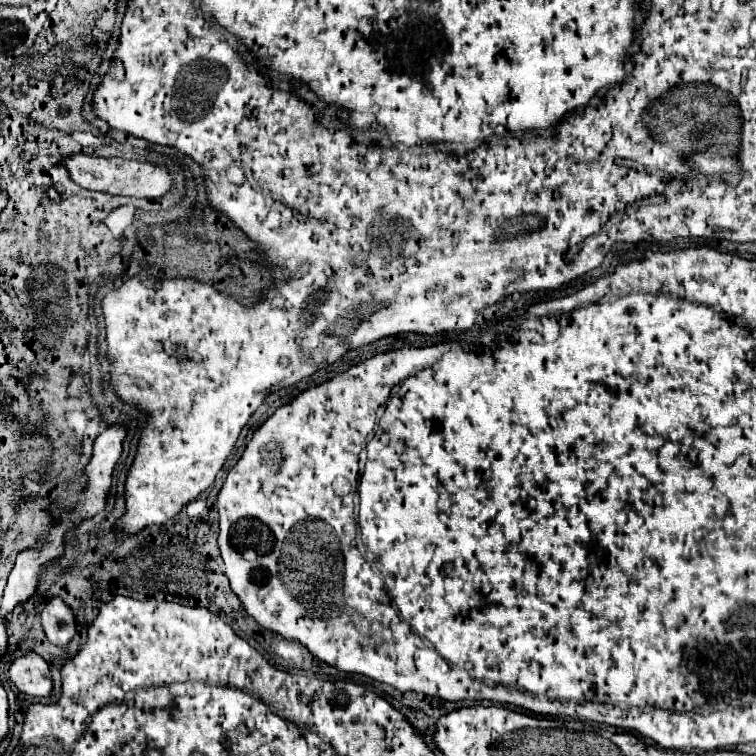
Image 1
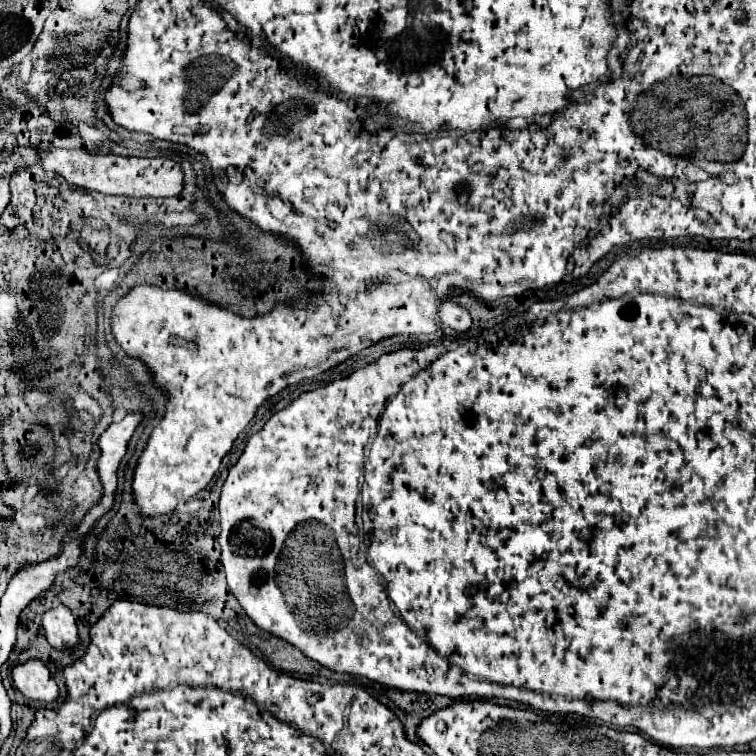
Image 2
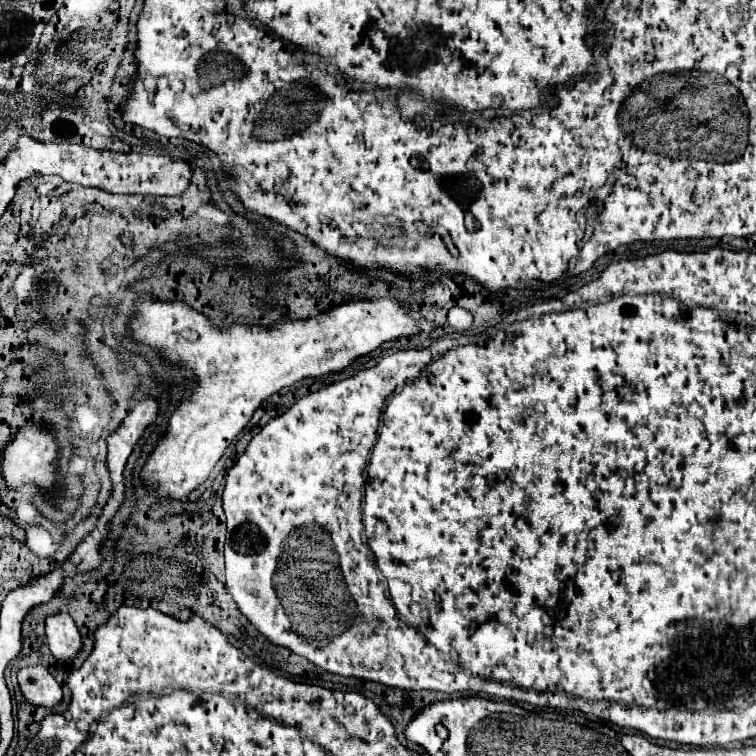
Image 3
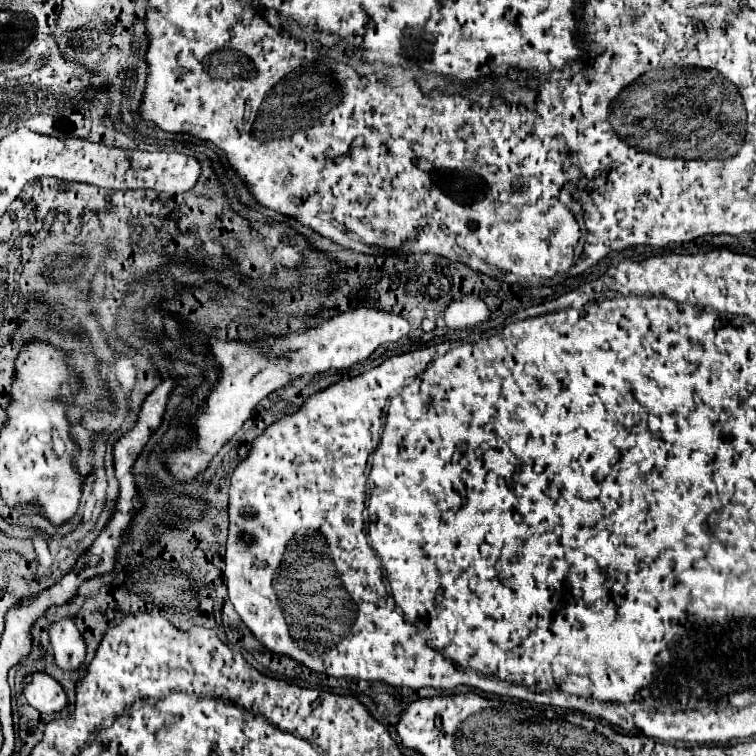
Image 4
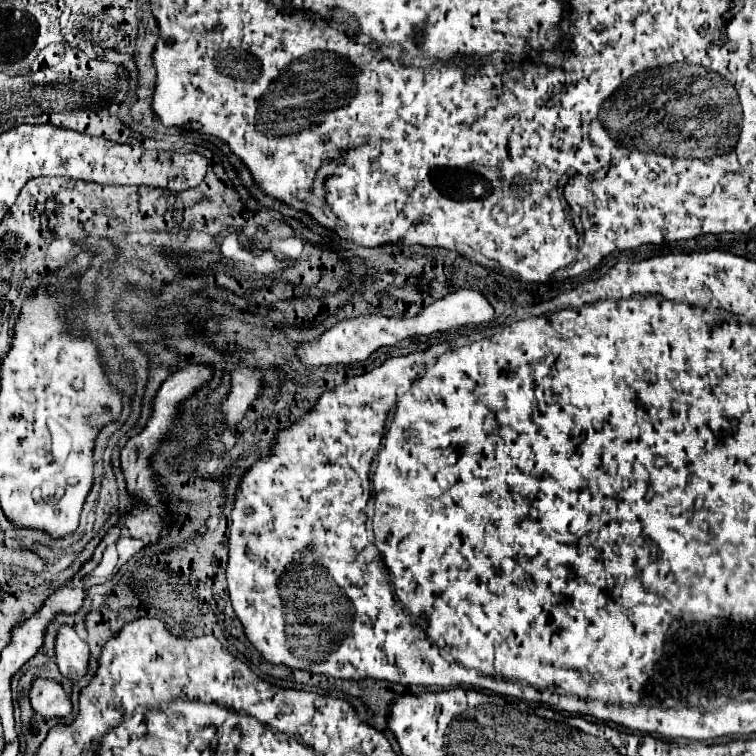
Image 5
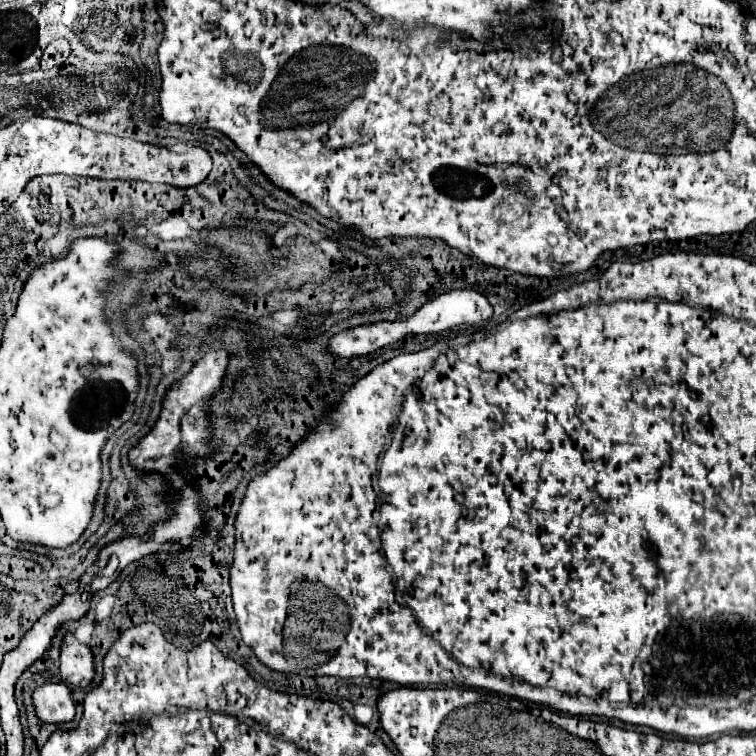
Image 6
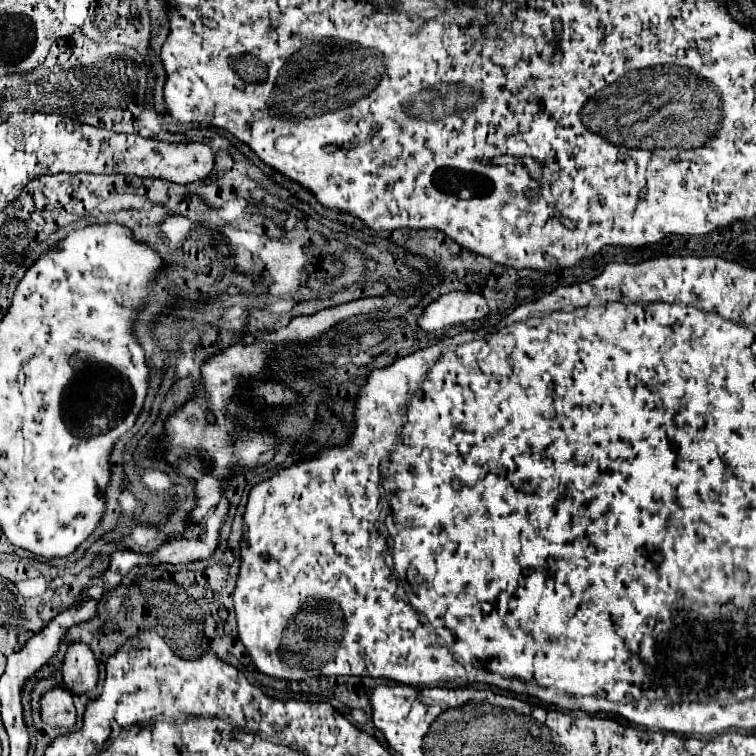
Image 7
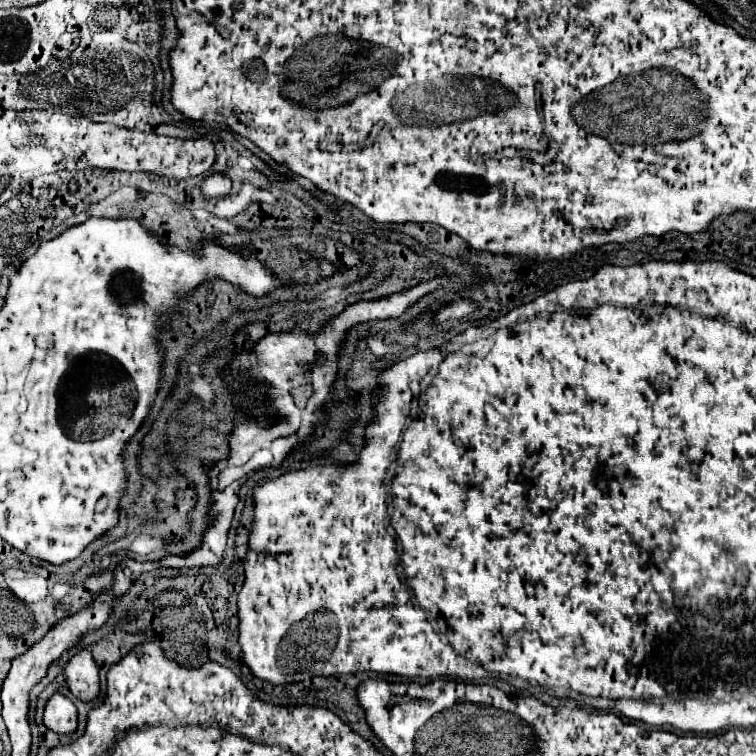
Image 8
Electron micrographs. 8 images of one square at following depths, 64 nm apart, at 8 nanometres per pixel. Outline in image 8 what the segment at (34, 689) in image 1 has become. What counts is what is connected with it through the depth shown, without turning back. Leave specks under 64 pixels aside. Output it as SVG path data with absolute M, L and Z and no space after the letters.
M54 694L44 710L44 726L56 734L76 732L78 714L74 702L62 694Z

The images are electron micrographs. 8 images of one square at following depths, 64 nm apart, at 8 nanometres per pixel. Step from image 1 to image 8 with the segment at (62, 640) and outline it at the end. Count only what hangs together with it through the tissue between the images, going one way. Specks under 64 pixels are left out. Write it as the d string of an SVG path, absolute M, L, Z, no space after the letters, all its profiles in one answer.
M80 650L64 670L70 692L82 702L92 702L100 696L98 666L88 650Z

